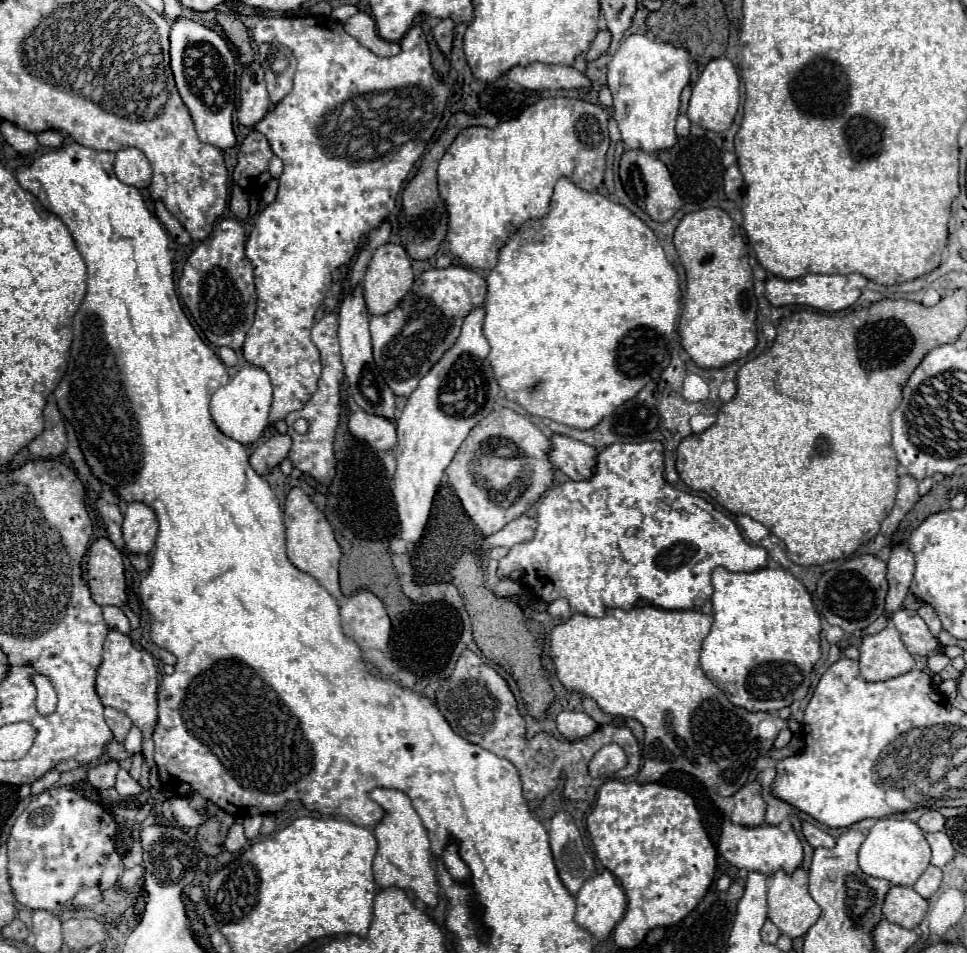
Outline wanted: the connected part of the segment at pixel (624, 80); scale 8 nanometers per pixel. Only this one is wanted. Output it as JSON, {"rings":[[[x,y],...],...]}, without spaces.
{"rings":[[[630,34],[620,44],[608,64],[608,88],[614,98],[614,120],[628,148],[654,154],[676,144],[674,124],[680,108],[680,92],[688,80],[690,56],[686,50],[658,42],[646,34]]]}

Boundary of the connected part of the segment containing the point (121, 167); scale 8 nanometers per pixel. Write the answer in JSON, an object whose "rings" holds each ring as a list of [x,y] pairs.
{"rings":[[[126,148],[116,152],[114,172],[120,182],[134,188],[148,188],[152,180],[152,168],[146,156],[138,148]]]}

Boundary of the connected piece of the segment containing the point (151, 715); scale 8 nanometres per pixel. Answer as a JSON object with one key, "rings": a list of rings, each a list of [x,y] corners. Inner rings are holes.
{"rings":[[[110,630],[104,644],[104,658],[98,668],[96,676],[96,692],[104,706],[112,706],[116,710],[122,710],[130,716],[130,720],[142,730],[144,744],[142,744],[142,756],[148,766],[154,766],[152,758],[152,732],[156,726],[156,688],[158,688],[158,672],[154,666],[154,658],[146,650],[138,650],[132,646],[132,640],[126,634],[120,634],[116,630]]]}

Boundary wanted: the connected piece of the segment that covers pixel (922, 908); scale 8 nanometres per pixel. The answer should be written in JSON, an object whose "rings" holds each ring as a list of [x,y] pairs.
{"rings":[[[892,886],[884,896],[882,914],[902,928],[916,928],[928,910],[928,902],[908,886]]]}

